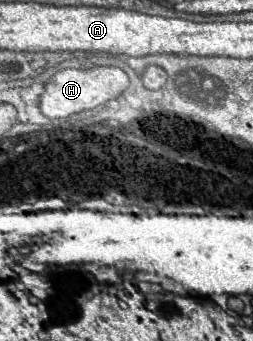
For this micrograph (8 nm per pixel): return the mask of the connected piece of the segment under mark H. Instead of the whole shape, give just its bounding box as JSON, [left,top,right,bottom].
[40,66,130,118]

